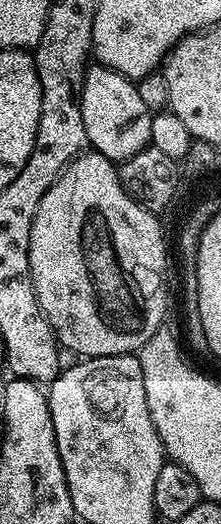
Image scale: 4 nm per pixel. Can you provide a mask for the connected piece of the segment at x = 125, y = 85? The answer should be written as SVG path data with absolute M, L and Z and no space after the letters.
M96 63L86 68L81 84L81 114L88 144L111 162L123 162L131 155L150 148L153 113L147 103L143 103L136 84L119 75L119 71Z

